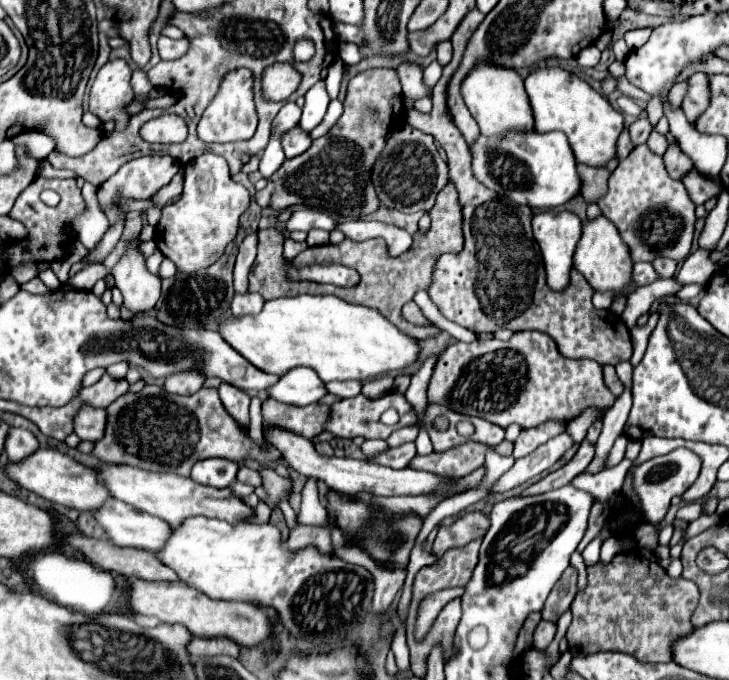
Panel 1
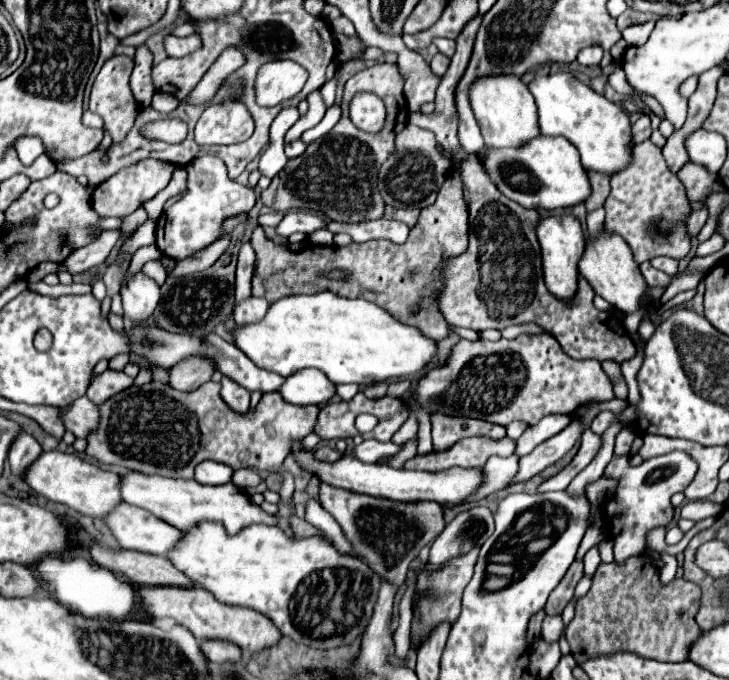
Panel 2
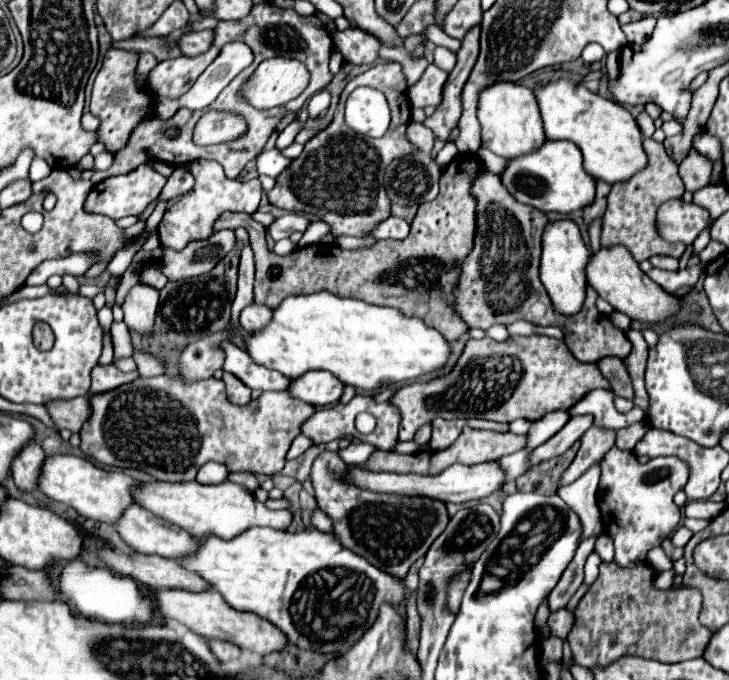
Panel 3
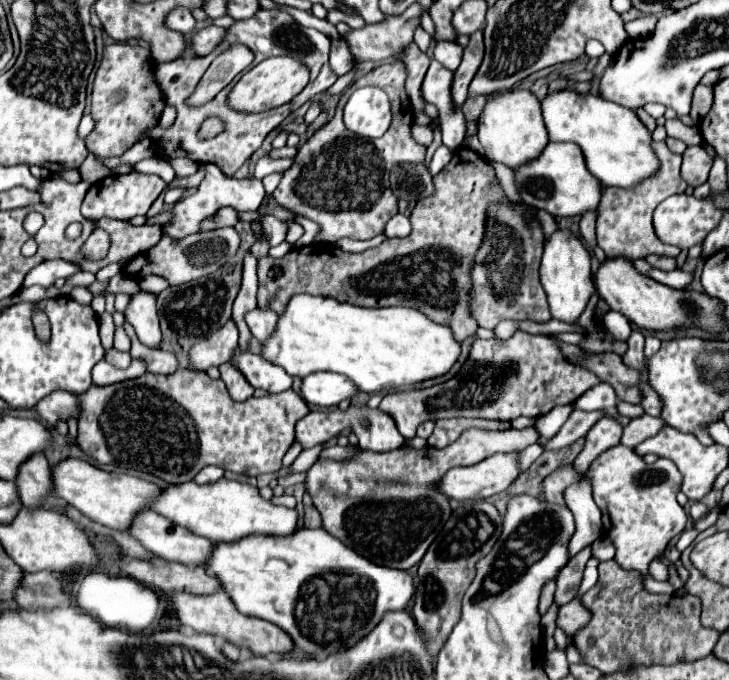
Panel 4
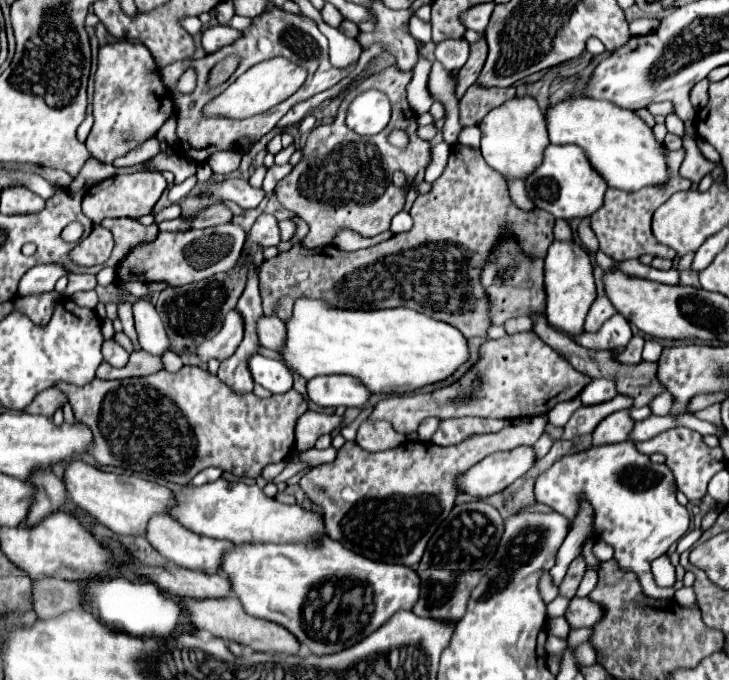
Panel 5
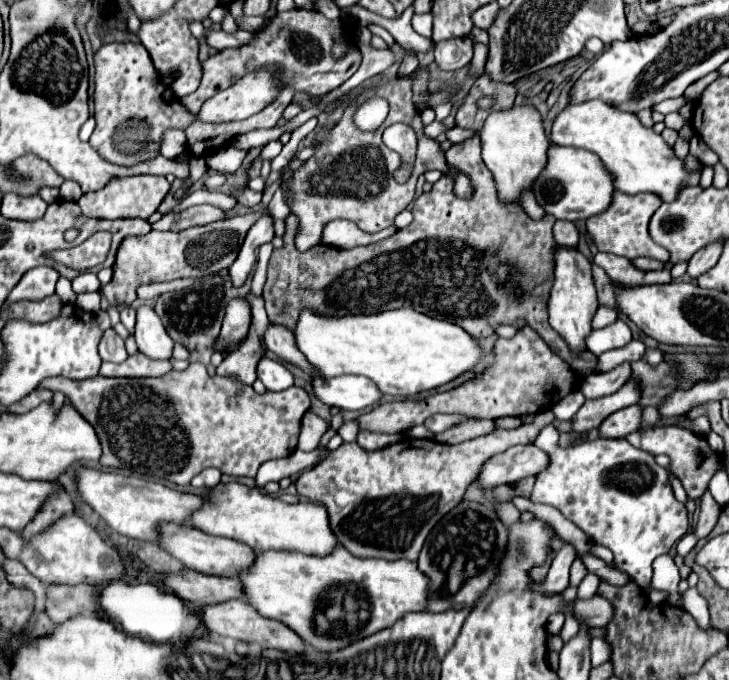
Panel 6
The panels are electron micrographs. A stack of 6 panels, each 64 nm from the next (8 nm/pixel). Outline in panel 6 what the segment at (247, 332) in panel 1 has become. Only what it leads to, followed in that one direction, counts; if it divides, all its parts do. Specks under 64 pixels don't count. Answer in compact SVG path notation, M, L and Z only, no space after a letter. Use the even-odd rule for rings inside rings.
M410 308L344 318L326 318L314 310L302 310L294 336L298 348L322 376L366 376L378 384L384 394L404 398L452 382L472 370L484 356L476 338L468 336L464 328Z

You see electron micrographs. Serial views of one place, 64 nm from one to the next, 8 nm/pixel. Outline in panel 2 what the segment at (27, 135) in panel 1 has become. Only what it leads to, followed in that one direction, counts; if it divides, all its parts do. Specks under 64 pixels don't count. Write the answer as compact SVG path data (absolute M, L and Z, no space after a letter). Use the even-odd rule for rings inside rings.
M20 138L16 142L16 152L24 166L30 166L42 154L42 150L44 150L44 146L38 138Z

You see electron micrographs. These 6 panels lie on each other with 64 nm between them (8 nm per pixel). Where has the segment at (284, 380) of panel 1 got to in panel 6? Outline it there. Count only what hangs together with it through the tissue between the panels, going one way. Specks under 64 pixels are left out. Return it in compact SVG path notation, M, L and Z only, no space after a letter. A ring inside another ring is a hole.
M336 376L314 380L314 394L326 404L344 410L364 410L384 396L366 376Z

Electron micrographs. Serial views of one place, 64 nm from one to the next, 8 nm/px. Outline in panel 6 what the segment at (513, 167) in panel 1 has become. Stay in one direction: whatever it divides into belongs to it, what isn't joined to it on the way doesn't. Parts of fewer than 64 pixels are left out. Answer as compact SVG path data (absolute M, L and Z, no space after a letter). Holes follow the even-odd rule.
M550 146L548 150L548 166L532 186L532 192L538 200L538 204L546 210L546 214L552 214L560 220L588 220L590 216L596 216L612 204L612 176L608 176L608 170L592 152L584 152L580 148L564 148L564 146Z

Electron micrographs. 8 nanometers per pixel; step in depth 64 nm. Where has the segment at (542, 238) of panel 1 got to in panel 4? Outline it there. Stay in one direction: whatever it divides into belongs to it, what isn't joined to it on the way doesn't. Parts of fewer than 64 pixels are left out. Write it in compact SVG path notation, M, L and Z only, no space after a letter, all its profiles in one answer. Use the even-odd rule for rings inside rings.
M556 230L550 240L544 244L544 256L540 266L540 280L548 294L548 306L554 320L576 324L582 316L592 292L596 292L592 270L590 270L590 254L580 242L580 238L572 236L568 230Z

